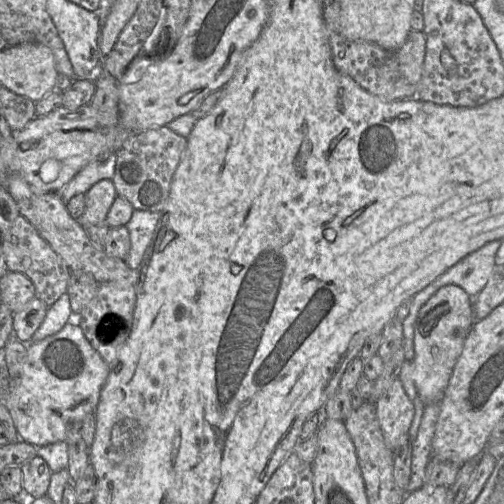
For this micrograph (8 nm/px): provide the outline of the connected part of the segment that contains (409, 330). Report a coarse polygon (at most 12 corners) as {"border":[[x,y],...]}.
{"border":[[502,240],[470,252],[412,297],[403,323],[407,361],[414,358],[414,323],[420,308],[454,284],[475,298],[495,269]]}

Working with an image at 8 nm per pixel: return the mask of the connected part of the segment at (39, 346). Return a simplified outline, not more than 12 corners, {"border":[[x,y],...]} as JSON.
{"border":[[77,321],[27,344],[5,404],[21,440],[65,441],[110,365]]}

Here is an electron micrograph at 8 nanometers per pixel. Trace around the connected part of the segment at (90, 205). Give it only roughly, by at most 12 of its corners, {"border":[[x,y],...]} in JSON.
{"border":[[112,180],[95,183],[76,219],[87,231],[105,223],[117,197]]}

